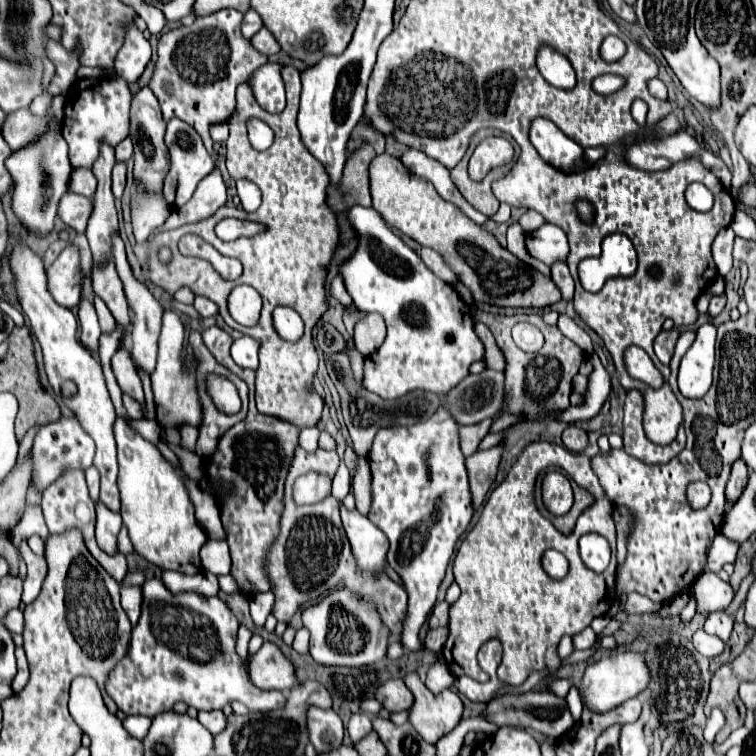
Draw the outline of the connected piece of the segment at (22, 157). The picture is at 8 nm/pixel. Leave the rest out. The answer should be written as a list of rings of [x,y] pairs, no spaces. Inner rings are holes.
[[[51,122],[45,130],[45,134],[37,140],[27,144],[21,150],[15,150],[5,160],[7,170],[13,178],[13,190],[11,190],[11,208],[21,222],[21,226],[39,238],[47,238],[53,232],[53,222],[57,216],[57,204],[59,198],[67,192],[67,180],[71,174],[71,164],[67,158],[67,142],[61,134],[61,124]]]

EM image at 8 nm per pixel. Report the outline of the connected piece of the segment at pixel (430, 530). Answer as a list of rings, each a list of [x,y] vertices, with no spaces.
[[[439,408],[439,412],[423,424],[387,428],[376,434],[367,457],[373,474],[373,504],[369,520],[389,538],[389,566],[401,576],[409,596],[407,616],[401,630],[401,644],[406,652],[425,649],[419,630],[435,604],[437,586],[445,576],[455,544],[473,516],[465,456],[459,448],[457,426],[459,424],[447,410]]]

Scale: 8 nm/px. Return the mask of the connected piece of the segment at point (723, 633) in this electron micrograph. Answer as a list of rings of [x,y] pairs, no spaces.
[[[713,612],[713,614],[707,616],[703,630],[705,630],[707,634],[717,636],[717,638],[721,638],[723,642],[727,642],[727,640],[729,640],[729,634],[731,634],[731,630],[733,630],[733,616],[729,616],[729,614],[725,614],[725,612]]]

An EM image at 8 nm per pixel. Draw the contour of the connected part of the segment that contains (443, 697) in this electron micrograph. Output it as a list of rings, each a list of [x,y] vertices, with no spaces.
[[[417,672],[403,678],[405,686],[413,692],[413,706],[409,708],[409,722],[423,736],[423,740],[435,744],[439,736],[457,726],[463,714],[463,702],[455,692],[431,694],[419,680]]]

